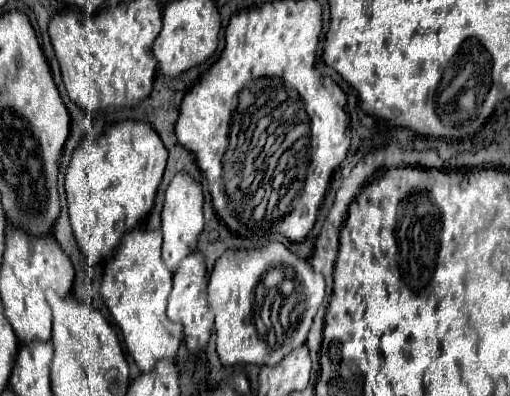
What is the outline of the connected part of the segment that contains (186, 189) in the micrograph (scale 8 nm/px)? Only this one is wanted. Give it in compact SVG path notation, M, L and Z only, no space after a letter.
M185 171L175 173L171 183L167 185L161 221L163 221L163 227L161 227L163 229L163 261L171 271L175 271L181 259L195 249L197 237L203 229L203 193L201 193L201 185L189 173Z

